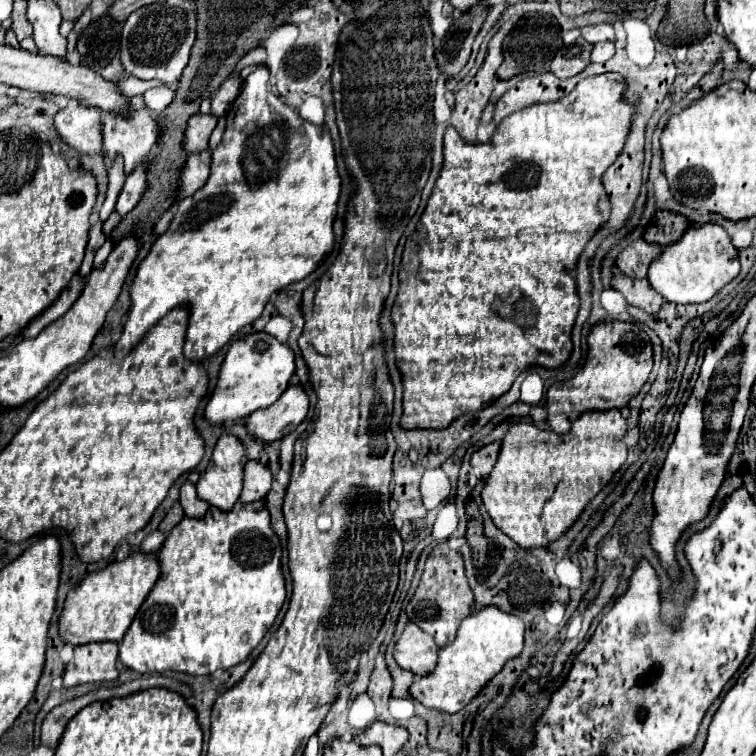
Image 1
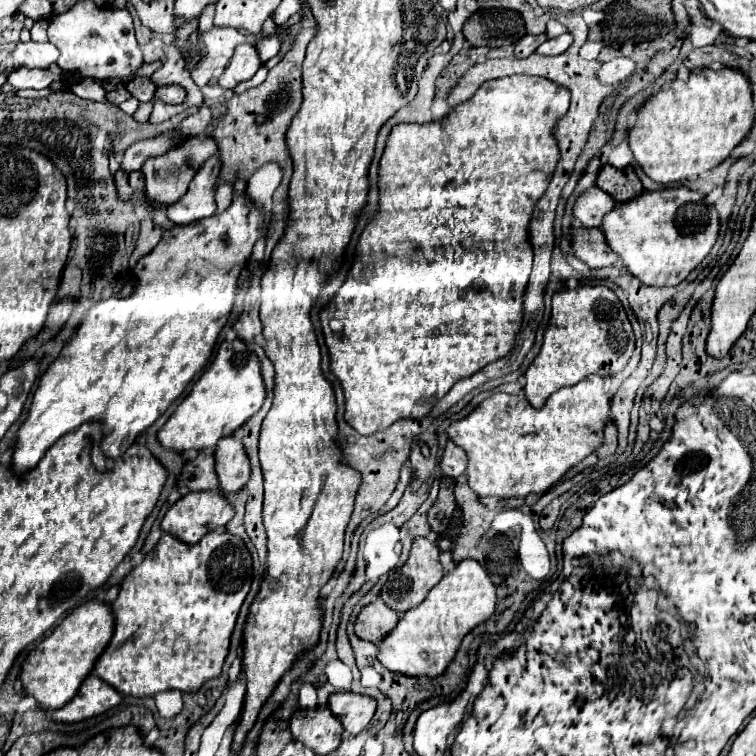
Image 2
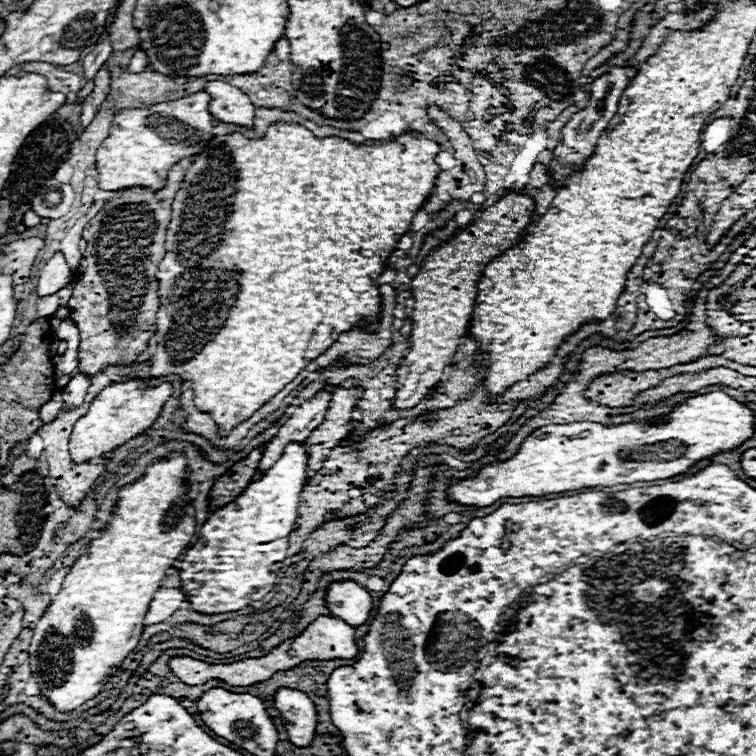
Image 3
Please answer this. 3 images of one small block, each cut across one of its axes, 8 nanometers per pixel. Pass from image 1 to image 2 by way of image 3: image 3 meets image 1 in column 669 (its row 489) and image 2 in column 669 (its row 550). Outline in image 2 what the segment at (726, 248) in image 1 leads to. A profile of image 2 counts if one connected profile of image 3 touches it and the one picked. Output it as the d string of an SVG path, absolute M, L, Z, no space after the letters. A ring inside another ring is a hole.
M686 186L660 188L652 192L644 190L640 196L636 196L636 200L628 200L624 204L616 202L612 212L608 212L608 216L604 216L602 220L602 232L608 246L616 254L620 254L632 274L640 278L646 286L676 286L688 278L688 262L692 258L704 258L712 250L718 236L718 212L714 210L714 206L708 206L704 202L704 196L700 192L694 192Z

